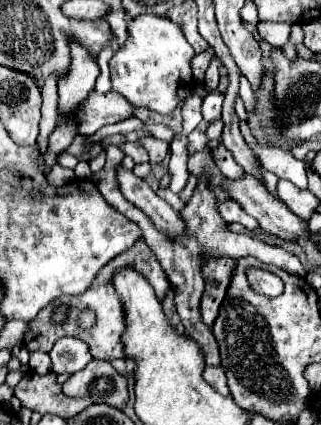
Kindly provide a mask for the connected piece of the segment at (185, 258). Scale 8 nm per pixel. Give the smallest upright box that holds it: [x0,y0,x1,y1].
[93,145,305,365]

